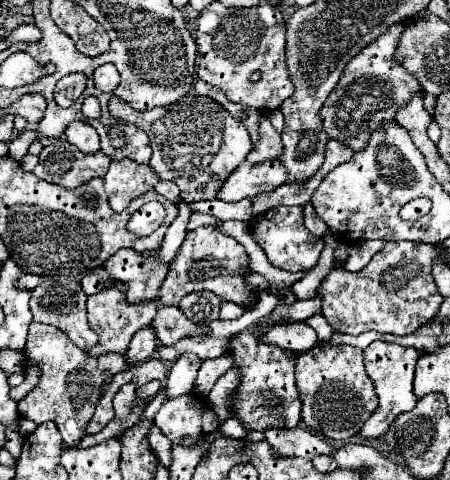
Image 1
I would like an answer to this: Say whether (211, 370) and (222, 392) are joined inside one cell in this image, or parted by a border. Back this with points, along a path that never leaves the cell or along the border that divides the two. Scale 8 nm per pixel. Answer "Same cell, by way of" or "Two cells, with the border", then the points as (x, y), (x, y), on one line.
Two cells, with the border (206, 399), (216, 381), (233, 366)

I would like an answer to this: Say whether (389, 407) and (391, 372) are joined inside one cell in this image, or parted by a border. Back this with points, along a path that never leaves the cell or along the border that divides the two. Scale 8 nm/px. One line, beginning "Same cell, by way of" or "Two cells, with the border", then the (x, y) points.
Same cell, by way of (388, 390)

